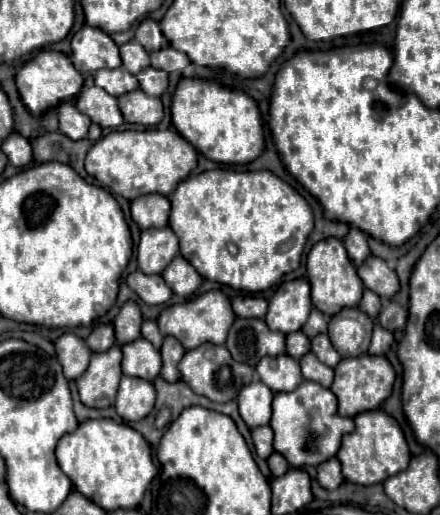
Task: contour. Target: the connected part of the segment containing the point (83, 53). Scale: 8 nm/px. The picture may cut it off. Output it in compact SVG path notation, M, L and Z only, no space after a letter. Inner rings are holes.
M83 26L71 38L71 62L81 74L93 74L101 68L119 68L119 48L109 34L99 28Z

